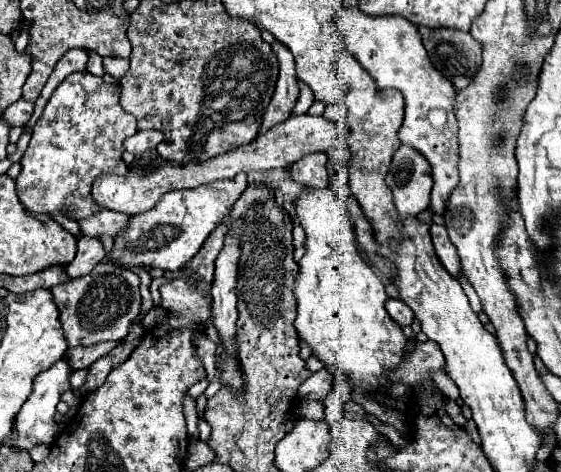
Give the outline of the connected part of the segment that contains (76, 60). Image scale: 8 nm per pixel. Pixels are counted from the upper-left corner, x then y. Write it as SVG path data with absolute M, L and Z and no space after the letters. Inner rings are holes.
M69 49L69 51L67 51L67 53L57 61L57 65L55 65L55 69L53 69L49 81L45 83L45 87L43 87L39 99L35 101L35 113L33 113L33 117L29 119L27 129L33 129L35 121L39 119L43 107L47 105L51 93L59 87L59 83L61 83L67 75L71 75L71 73L75 73L75 71L85 71L87 59L89 59L89 57L87 57L87 51L85 51L85 49Z

